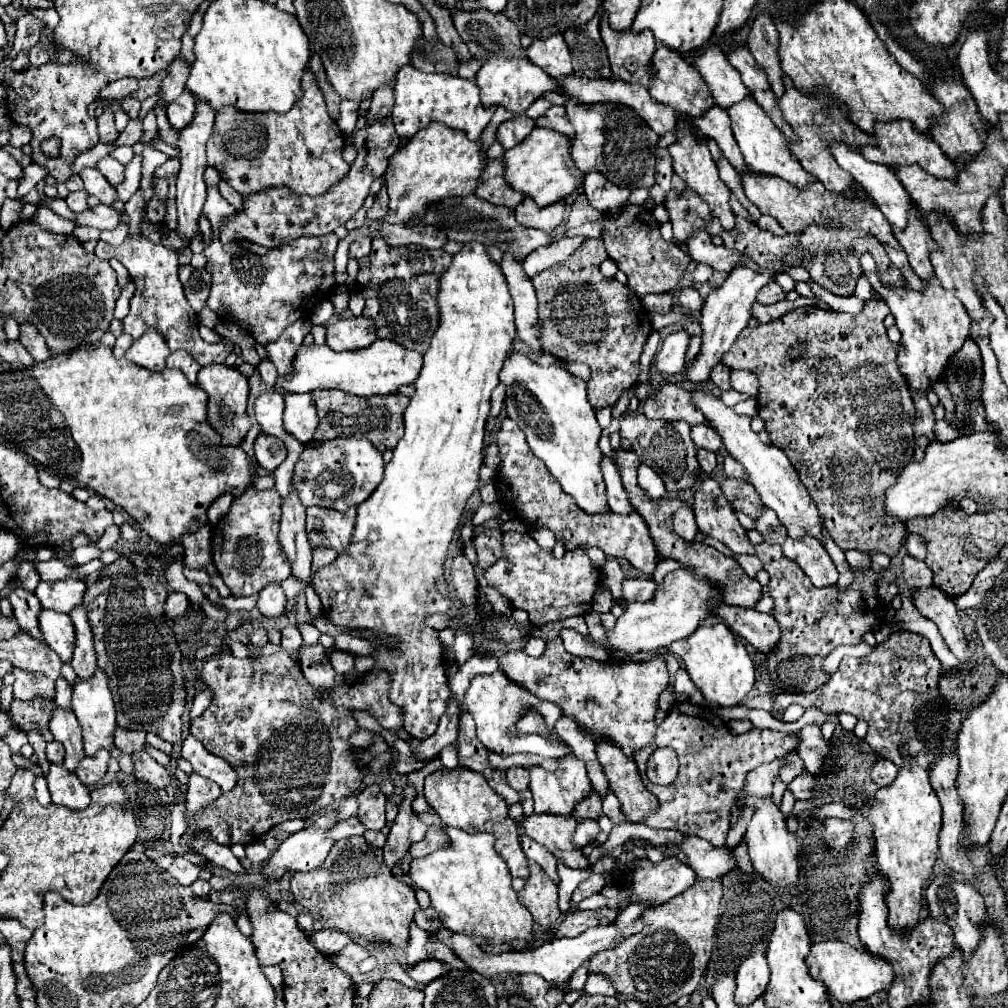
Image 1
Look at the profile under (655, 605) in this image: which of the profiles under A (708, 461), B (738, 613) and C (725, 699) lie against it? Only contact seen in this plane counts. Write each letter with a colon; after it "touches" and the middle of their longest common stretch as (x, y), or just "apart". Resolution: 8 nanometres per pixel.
A: apart
B: touches (714, 602)
C: touches (664, 646)

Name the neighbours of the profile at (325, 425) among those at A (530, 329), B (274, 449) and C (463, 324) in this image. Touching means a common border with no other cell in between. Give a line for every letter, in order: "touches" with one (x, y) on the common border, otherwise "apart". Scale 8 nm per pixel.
A: apart
B: apart
C: touches (403, 424)

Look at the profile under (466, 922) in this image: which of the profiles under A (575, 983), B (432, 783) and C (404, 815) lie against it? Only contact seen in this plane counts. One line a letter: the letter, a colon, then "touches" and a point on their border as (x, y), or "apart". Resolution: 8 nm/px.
A: apart
B: touches (473, 833)
C: touches (422, 820)

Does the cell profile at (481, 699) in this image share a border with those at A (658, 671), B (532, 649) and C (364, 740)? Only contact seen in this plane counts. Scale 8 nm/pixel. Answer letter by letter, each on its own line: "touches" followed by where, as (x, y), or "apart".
A: touches (531, 692)
B: apart
C: apart

